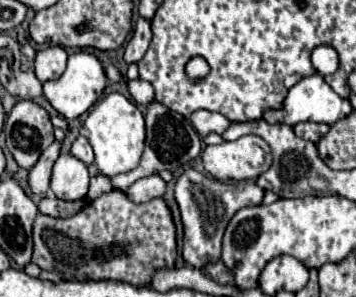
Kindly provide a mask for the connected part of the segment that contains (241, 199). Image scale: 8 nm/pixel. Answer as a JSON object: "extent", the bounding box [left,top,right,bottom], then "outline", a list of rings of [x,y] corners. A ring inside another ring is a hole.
{"extent":[175,169,263,269],"outline":[[[187,169],[175,183],[175,201],[179,205],[181,221],[183,221],[183,259],[185,263],[201,269],[211,261],[221,257],[221,239],[229,219],[243,207],[259,205],[263,199],[263,189],[259,189],[253,181],[241,181],[235,185],[227,185],[207,175],[199,173],[197,169]]]}

